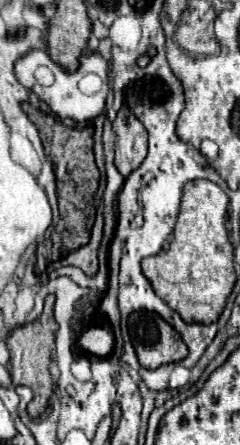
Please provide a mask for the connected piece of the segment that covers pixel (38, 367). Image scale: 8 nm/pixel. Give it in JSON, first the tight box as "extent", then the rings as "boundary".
{"extent":[18,295,58,417],"boundary":[[[54,295],[46,297],[44,303],[44,313],[38,321],[18,327],[18,333],[22,333],[22,337],[18,337],[18,341],[22,343],[22,361],[20,361],[20,377],[18,377],[18,385],[26,385],[34,391],[34,399],[28,403],[28,415],[30,417],[38,417],[40,413],[44,413],[44,409],[48,407],[48,399],[54,393],[54,381],[50,377],[50,361],[52,361],[52,349],[54,349],[54,335],[56,335],[56,327],[58,323],[54,321]]]}

